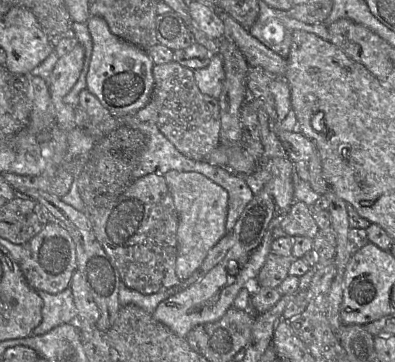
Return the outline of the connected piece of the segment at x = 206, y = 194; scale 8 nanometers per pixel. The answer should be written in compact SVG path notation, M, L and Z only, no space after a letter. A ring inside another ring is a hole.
M169 170L164 174L178 214L176 275L180 280L200 268L209 250L228 232L226 218L228 192L199 172Z

